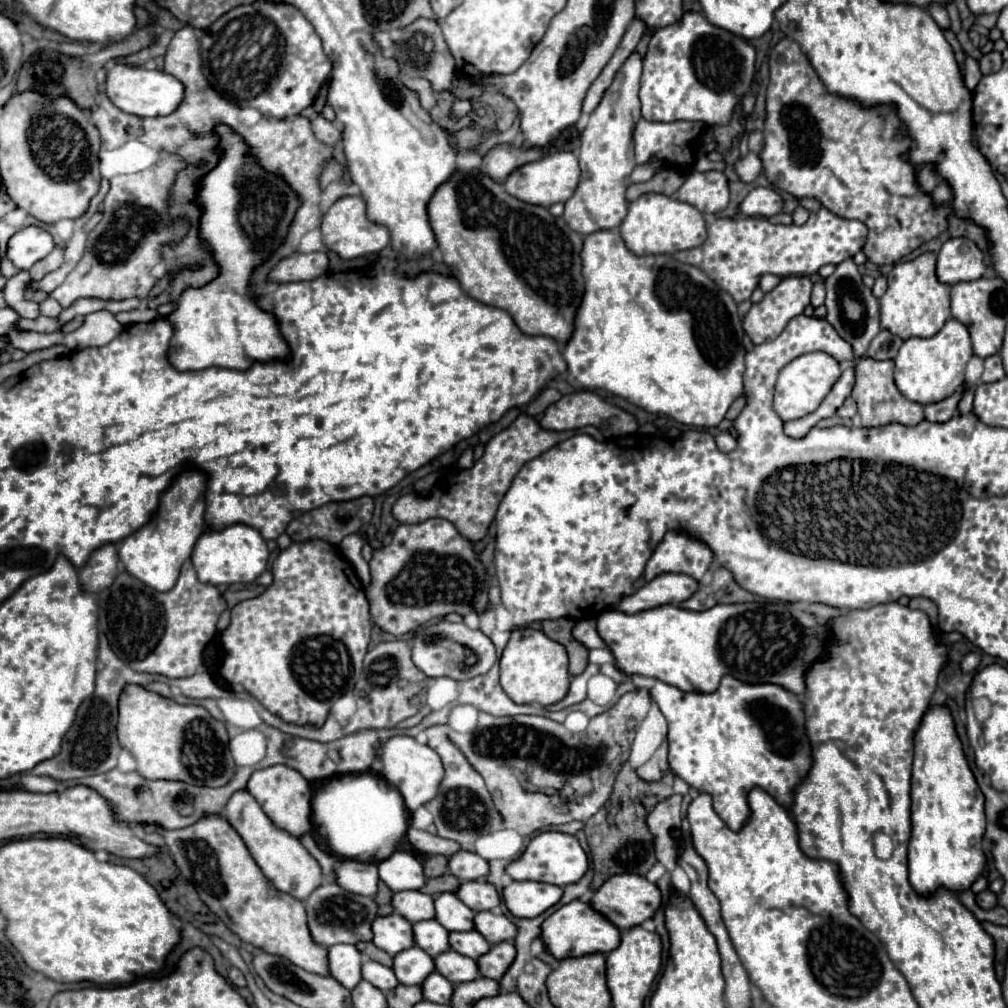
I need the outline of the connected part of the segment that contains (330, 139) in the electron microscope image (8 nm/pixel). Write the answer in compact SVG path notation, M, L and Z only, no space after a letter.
M316 113L310 117L310 123L312 123L312 129L314 129L314 135L322 141L322 143L328 143L328 145L334 145L340 137L340 125L334 123L334 121L328 121L322 117L322 113Z

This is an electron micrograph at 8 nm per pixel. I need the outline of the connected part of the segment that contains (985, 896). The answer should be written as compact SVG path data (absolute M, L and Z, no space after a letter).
M982 891L982 893L978 893L976 895L976 903L978 903L978 907L982 907L982 909L992 909L996 903L998 903L998 899L996 899L996 895L994 893L990 893L990 891Z

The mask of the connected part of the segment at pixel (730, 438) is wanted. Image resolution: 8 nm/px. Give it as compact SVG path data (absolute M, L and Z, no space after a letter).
M724 431L716 436L716 445L722 451L734 451L736 445L738 445L738 441L734 439L734 436L729 431Z

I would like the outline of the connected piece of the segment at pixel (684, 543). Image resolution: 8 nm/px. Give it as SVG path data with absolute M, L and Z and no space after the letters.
M670 531L646 563L644 579L652 581L660 573L686 573L700 581L710 563L712 551L708 545L690 539L680 531Z

